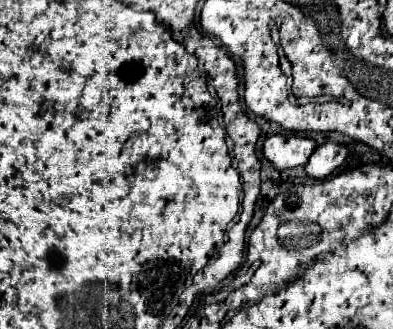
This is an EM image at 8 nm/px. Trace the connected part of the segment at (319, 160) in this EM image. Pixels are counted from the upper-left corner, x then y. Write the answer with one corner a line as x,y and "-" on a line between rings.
325,142
323,146
317,146
311,158
305,164
305,172
311,178
327,178
335,168
343,164
347,156
347,148
343,144
335,142

